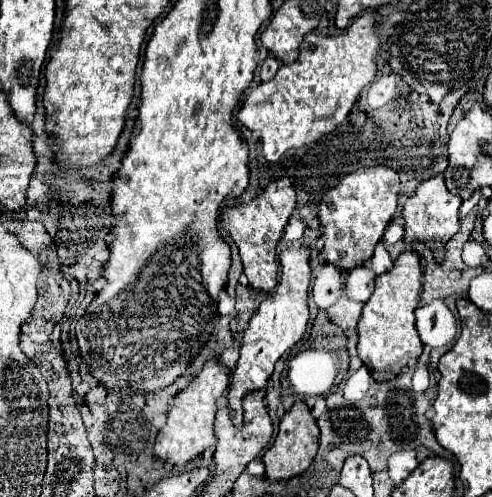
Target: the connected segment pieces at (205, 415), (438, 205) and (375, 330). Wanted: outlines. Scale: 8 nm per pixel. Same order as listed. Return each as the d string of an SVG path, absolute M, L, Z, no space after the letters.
M210 359L206 367L194 377L194 381L174 397L172 409L168 413L168 423L156 435L154 443L156 459L162 459L170 465L186 465L188 461L202 455L208 447L216 443L212 429L216 417L216 401L228 389L228 375L230 373L216 359Z
M436 175L436 177L428 179L428 181L420 183L416 193L404 203L404 211L402 211L402 217L406 221L406 237L404 237L404 241L406 243L412 243L412 241L424 243L434 253L436 263L442 263L444 247L446 247L448 239L452 235L456 235L458 229L460 229L460 223L458 223L458 207L460 207L460 203L462 203L462 199L458 195L452 195L446 189L442 175Z
M414 251L402 253L394 267L376 277L376 289L364 305L362 319L358 321L358 357L372 373L396 375L400 367L410 359L418 359L422 353L422 341L414 327L414 309L420 301L422 289L422 265Z

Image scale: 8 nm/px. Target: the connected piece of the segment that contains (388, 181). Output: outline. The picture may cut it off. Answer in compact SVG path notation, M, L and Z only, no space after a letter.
M384 165L358 169L346 175L334 189L330 189L322 197L318 207L318 219L324 237L322 255L326 263L332 263L342 271L350 271L354 267L364 265L372 257L376 243L382 239L386 225L392 221L396 213L398 191L398 173Z

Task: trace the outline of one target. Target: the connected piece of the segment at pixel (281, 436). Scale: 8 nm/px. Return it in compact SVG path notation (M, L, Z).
M296 401L294 407L290 411L286 411L286 415L282 417L280 431L278 431L272 447L262 457L264 467L266 467L264 477L268 481L282 481L282 479L292 479L292 477L304 473L310 467L312 459L316 457L318 435L320 435L320 431L318 431L318 425L316 425L308 405L304 401Z

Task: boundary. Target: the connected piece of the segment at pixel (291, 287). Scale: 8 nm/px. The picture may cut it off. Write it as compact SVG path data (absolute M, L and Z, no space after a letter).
M286 249L280 253L280 281L276 289L268 295L266 301L260 303L254 317L246 323L242 347L240 347L240 359L236 365L236 371L232 373L230 391L228 391L228 407L230 407L230 419L234 427L242 427L242 399L252 393L266 387L276 361L288 351L292 345L296 345L308 323L308 285L310 285L310 265L308 265L310 249Z

